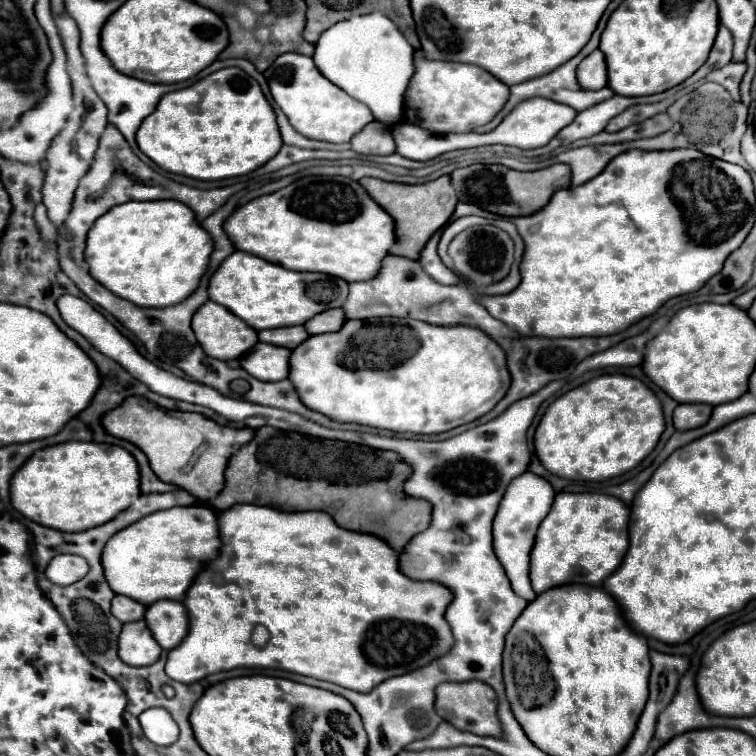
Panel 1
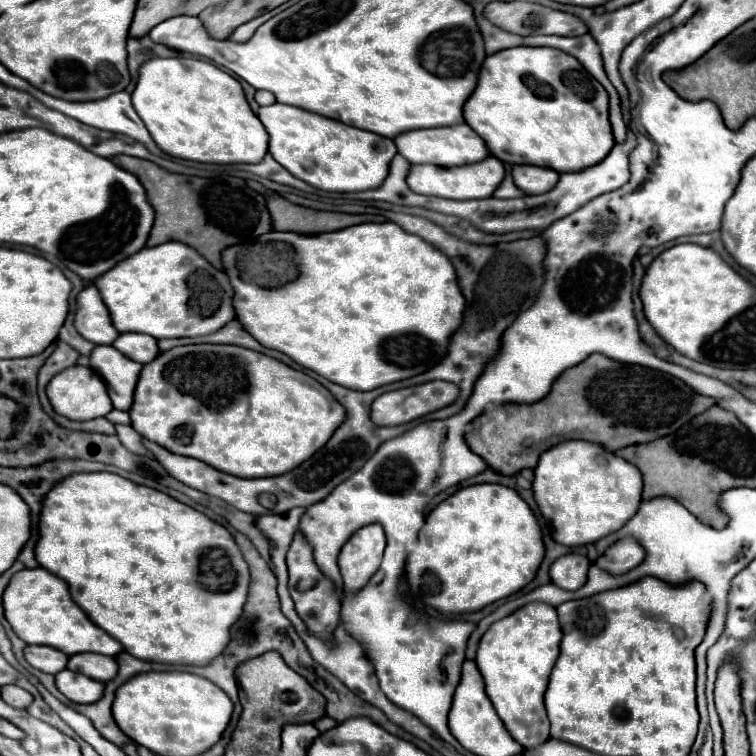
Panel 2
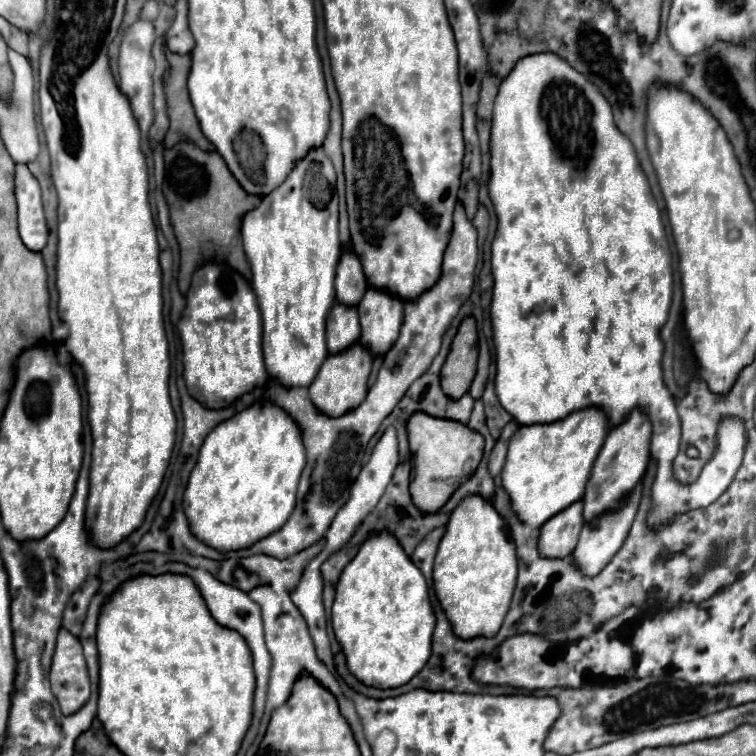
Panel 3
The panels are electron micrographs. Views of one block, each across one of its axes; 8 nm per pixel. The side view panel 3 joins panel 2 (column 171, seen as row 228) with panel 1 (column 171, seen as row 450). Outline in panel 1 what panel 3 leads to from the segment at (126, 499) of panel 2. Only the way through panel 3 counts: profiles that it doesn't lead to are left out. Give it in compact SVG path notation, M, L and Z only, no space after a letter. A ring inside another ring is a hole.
M240 504L234 506L226 512L220 514L220 536L222 536L222 550L220 556L206 568L202 570L190 590L186 592L186 608L190 616L190 632L182 640L178 648L174 648L168 654L166 662L166 674L178 682L192 684L202 680L208 674L222 672L222 670L232 670L232 668L242 668L242 666L258 666L258 668L276 668L302 674L302 676L312 676L318 680L328 680L338 686L356 690L356 692L370 692L374 686L380 682L400 676L412 670L418 670L432 660L448 654L448 650L454 646L452 630L444 618L444 612L448 604L452 602L452 592L440 584L440 582L428 582L428 580L412 580L406 574L400 572L398 564L398 552L392 550L386 542L380 542L380 538L372 534L360 534L360 532L348 532L344 528L338 528L334 520L330 518L328 512L280 512L274 508L264 508L264 506L252 506L252 504ZM256 624L262 624L270 632L270 640L264 648L258 648L252 644L252 630ZM154 707L140 714L142 731L154 744L174 744L178 740L178 724L170 712L162 707Z

